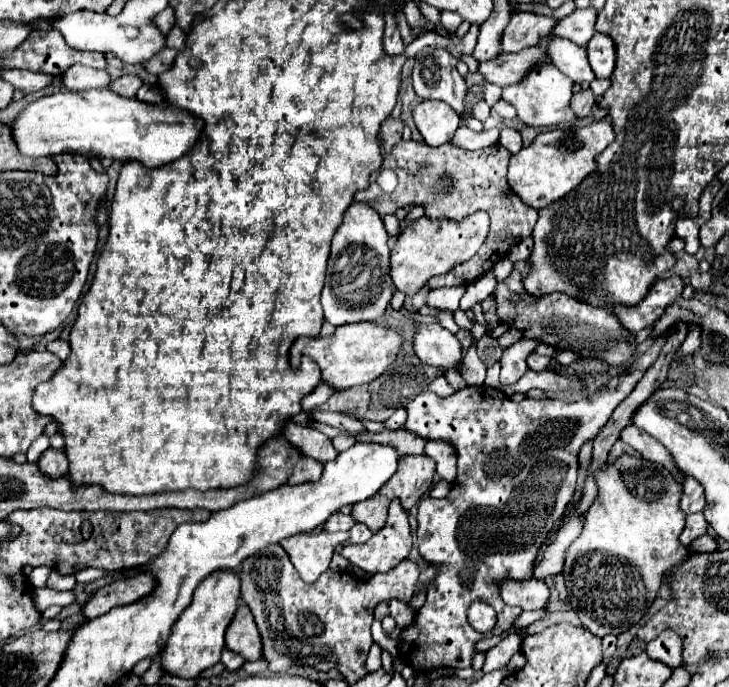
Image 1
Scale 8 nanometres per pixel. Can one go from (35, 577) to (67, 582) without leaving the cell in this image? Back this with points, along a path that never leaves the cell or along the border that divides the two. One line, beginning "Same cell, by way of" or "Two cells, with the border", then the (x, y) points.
Two cells, with the border (46, 586), (46, 582), (48, 581), (49, 575), (52, 573), (52, 570)

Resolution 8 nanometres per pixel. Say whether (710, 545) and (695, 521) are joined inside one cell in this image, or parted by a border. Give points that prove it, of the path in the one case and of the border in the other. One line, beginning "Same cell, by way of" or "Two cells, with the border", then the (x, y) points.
Two cells, with the border (690, 546), (690, 544), (692, 544), (692, 542), (696, 540), (697, 537), (700, 537), (701, 535), (706, 535), (710, 532)

